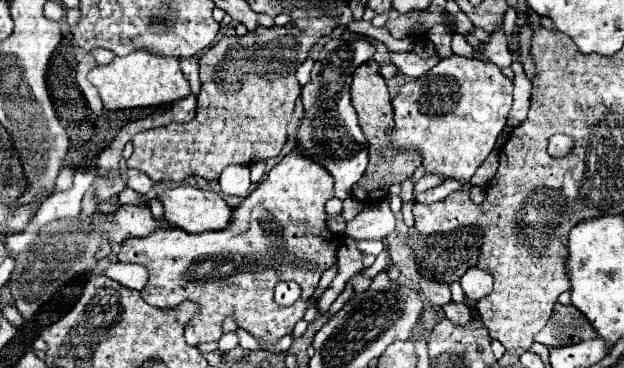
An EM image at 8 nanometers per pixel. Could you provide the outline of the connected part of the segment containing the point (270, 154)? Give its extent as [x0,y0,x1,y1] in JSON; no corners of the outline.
[128,16,338,182]

